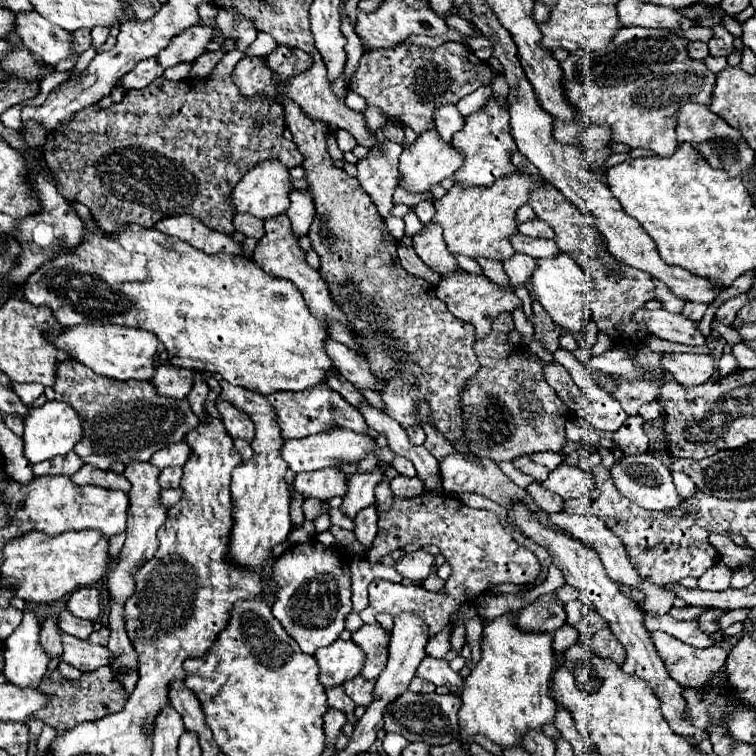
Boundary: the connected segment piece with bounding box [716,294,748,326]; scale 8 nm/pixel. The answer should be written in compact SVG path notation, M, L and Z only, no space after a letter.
M738 294L734 298L730 298L728 302L724 302L718 310L716 310L716 320L726 324L726 326L732 326L732 318L738 314L738 310L748 302L748 296L746 294Z

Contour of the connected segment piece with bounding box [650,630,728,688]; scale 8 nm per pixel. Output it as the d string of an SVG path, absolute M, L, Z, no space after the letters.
M654 630L650 636L666 670L682 688L708 686L710 676L728 656L724 648L694 648L682 644L682 640L674 640L674 636L666 632Z

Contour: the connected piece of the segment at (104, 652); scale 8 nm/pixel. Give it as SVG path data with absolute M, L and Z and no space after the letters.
M62 632L62 648L62 660L82 672L92 672L110 664L110 652L106 646L94 646L88 640L78 640L66 632Z

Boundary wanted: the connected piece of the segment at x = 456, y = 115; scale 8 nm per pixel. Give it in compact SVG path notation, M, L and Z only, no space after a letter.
M454 104L438 108L438 110L434 112L434 120L436 120L436 130L438 130L438 134L440 134L442 140L448 142L448 144L452 142L452 134L464 128L464 118Z

